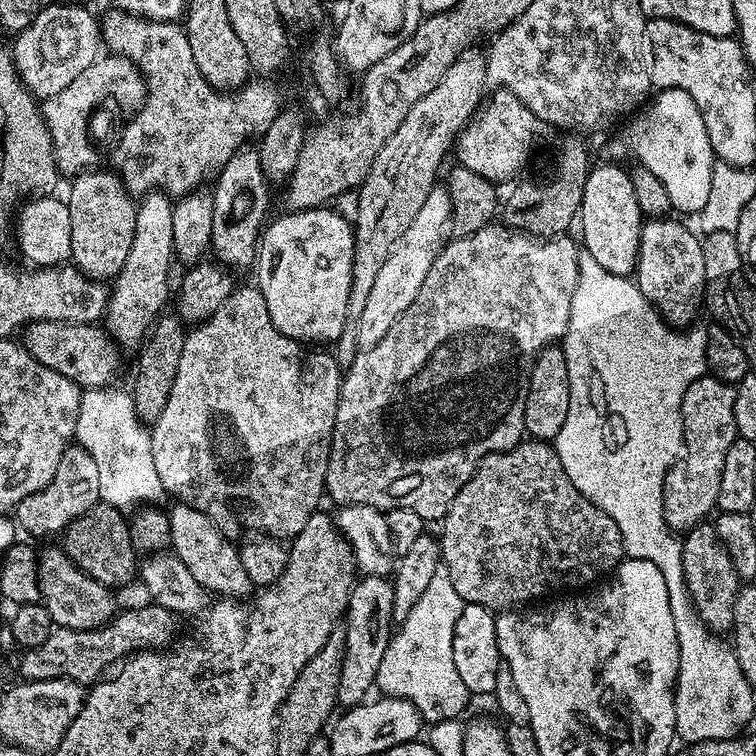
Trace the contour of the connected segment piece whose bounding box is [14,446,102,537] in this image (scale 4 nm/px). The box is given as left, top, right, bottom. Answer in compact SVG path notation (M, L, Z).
M73 446L64 453L64 460L60 463L60 469L56 471L51 483L35 496L26 498L14 509L15 519L19 527L23 531L25 528L32 536L63 537L73 524L83 519L101 503L101 486L102 478L98 472L98 462L94 462L94 458L85 448Z

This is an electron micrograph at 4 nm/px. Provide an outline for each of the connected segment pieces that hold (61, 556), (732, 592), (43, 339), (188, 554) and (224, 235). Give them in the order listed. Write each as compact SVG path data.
M63 547L48 548L38 556L42 603L52 616L53 625L72 631L94 631L112 623L117 615L113 589L94 582L68 557Z
M705 522L687 529L682 543L684 545L682 562L684 581L696 613L703 618L704 625L712 632L731 633L734 626L734 606L738 602L742 581L740 575L734 570L734 562L730 562L730 554L726 554L726 546L722 546L718 538L715 523Z
M37 322L29 325L23 336L22 343L35 360L42 362L42 366L50 366L50 370L58 370L58 374L70 378L70 382L80 385L81 389L107 389L111 385L108 383L120 372L121 349L111 335L96 324Z
M176 502L173 505L169 515L172 531L171 547L174 554L186 566L186 570L190 570L190 574L198 578L201 586L217 597L231 598L237 602L248 598L244 596L254 592L254 585L250 574L246 574L246 566L242 566L240 548L228 541L231 539L213 524L210 517L203 516L188 504Z
M245 146L234 154L220 173L214 191L214 230L212 231L211 251L216 251L215 259L229 270L248 268L256 260L256 247L260 244L260 231L268 216L268 188L270 181L264 172L255 147Z

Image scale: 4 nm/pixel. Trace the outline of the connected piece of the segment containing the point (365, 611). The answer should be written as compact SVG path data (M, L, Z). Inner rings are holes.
M364 576L357 579L356 586L352 590L352 597L348 599L348 611L346 613L348 632L346 631L344 666L342 668L342 678L340 679L340 704L345 709L354 708L359 704L365 703L369 699L368 691L377 687L378 670L382 666L382 658L386 658L386 650L388 645L392 643L394 635L392 619L395 618L396 611L398 611L396 589L385 577Z

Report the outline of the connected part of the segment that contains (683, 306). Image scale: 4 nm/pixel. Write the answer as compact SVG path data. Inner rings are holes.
M645 219L634 282L666 323L684 330L697 323L696 315L705 307L706 261L702 259L701 237L672 219Z

